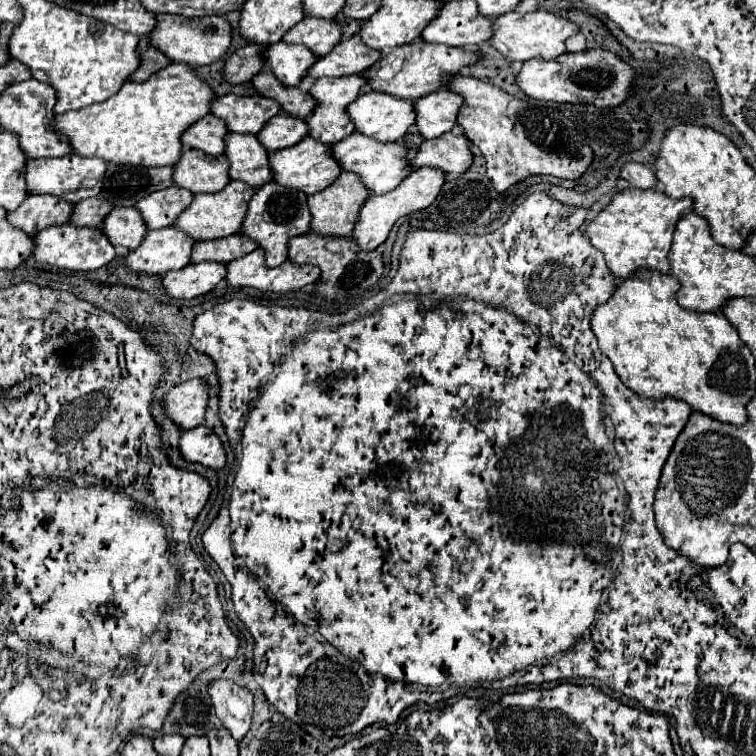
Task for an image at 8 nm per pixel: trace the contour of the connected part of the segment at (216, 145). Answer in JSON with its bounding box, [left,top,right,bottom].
[181,114,227,156]

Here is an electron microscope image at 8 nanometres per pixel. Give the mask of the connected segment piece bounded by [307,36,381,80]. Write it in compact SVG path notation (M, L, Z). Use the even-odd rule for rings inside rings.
M351 36L347 42L337 44L327 56L317 58L315 64L307 70L307 78L319 80L323 76L341 78L361 74L371 66L371 62L377 62L379 58L381 54L377 50L369 50L369 46L361 42L361 38Z

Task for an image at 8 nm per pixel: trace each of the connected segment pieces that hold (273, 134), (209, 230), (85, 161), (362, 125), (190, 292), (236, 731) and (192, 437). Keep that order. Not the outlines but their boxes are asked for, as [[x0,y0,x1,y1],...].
[[257,112,307,152],[175,182,255,240],[23,154,105,204],[347,92,415,142],[161,262,227,298],[209,680,253,742],[179,426,227,470]]

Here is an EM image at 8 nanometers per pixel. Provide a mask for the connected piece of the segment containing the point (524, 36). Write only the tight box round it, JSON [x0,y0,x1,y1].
[489,12,579,62]

